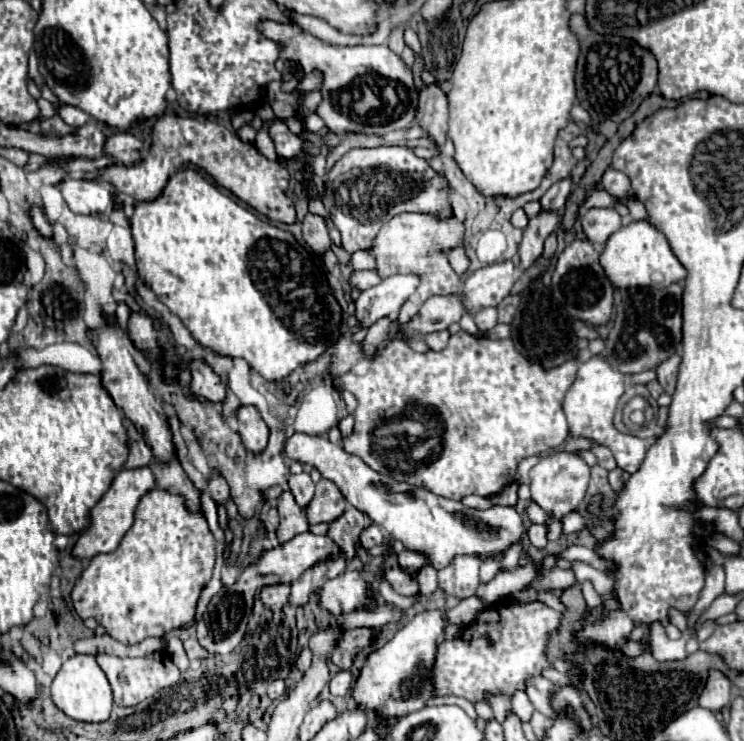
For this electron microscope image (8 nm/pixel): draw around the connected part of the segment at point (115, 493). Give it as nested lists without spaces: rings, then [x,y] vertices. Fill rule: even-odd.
[[[148,466],[144,468],[136,468],[136,470],[120,470],[118,476],[114,478],[110,490],[100,498],[100,502],[94,506],[94,510],[90,510],[90,526],[82,532],[82,536],[78,538],[72,556],[80,558],[80,560],[90,560],[96,554],[106,554],[106,552],[114,552],[122,540],[122,536],[126,534],[126,530],[132,526],[134,522],[134,510],[138,500],[156,486],[152,470]]]

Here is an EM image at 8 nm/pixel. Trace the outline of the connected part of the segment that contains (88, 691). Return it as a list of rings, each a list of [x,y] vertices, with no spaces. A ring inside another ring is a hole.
[[[76,654],[62,664],[60,672],[52,682],[52,700],[66,716],[80,722],[106,722],[106,718],[110,718],[114,704],[112,688],[108,684],[106,674],[96,664],[94,656],[86,654]]]

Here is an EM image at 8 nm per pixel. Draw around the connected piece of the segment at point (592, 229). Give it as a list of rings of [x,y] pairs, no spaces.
[[[590,208],[582,216],[582,228],[590,242],[604,244],[610,234],[622,228],[622,220],[614,208]]]

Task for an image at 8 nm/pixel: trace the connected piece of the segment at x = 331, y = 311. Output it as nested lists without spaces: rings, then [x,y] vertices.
[[[192,168],[180,170],[180,172],[176,172],[176,174],[170,176],[168,184],[164,186],[162,194],[156,200],[136,202],[134,204],[134,214],[130,218],[130,228],[132,228],[132,238],[134,238],[134,244],[136,244],[136,266],[138,266],[138,274],[152,288],[152,292],[158,296],[158,300],[162,304],[166,304],[168,310],[182,320],[182,324],[190,330],[190,334],[204,348],[210,348],[210,350],[214,350],[218,354],[224,354],[224,356],[230,356],[230,358],[240,356],[240,358],[244,358],[250,364],[252,370],[256,370],[258,374],[262,374],[266,380],[280,380],[280,378],[288,376],[296,366],[316,360],[330,344],[334,344],[338,340],[338,326],[340,326],[342,310],[340,310],[338,302],[334,300],[334,296],[330,292],[322,258],[312,256],[310,248],[300,246],[290,232],[282,232],[280,228],[276,228],[276,226],[272,226],[268,222],[262,222],[248,208],[244,208],[244,206],[236,204],[232,198],[224,196],[200,172],[196,172]]]

